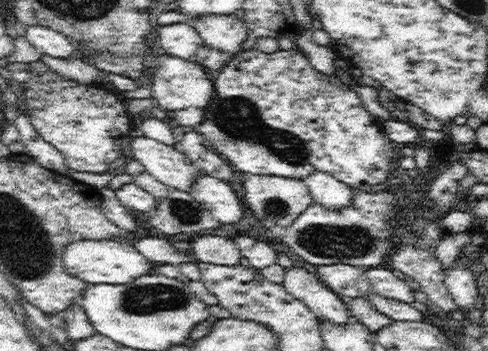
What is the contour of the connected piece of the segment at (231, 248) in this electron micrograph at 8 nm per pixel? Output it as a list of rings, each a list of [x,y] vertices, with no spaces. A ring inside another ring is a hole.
[[[203,235],[192,242],[198,262],[235,265],[243,262],[238,245],[218,235]]]

